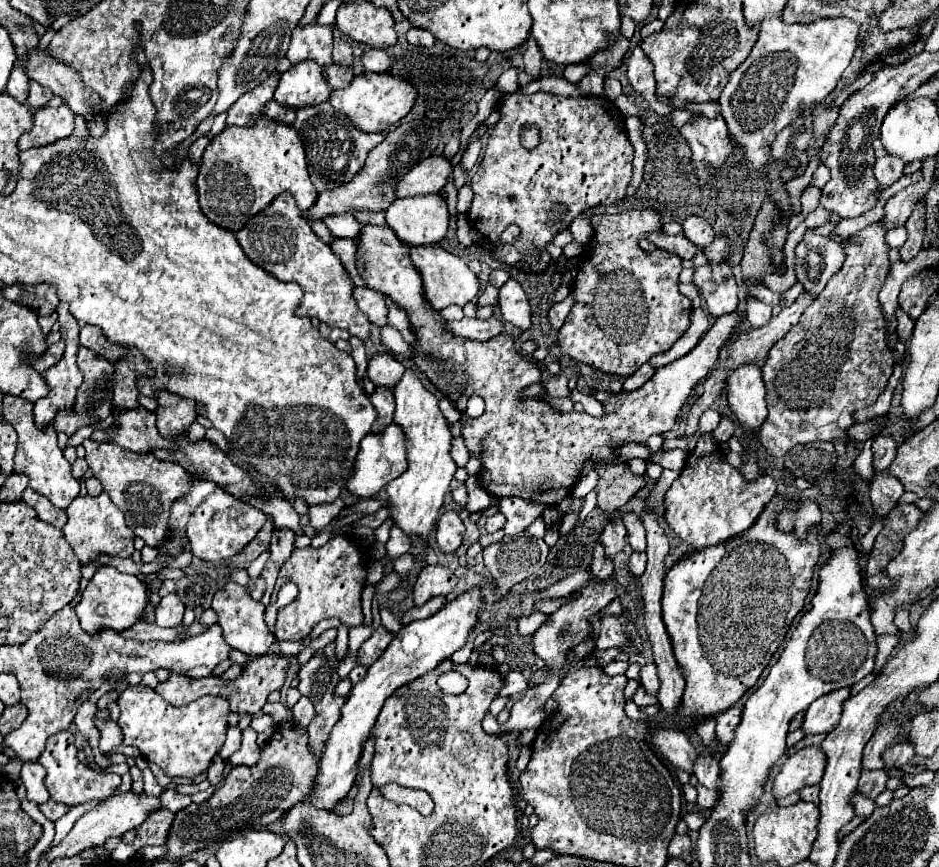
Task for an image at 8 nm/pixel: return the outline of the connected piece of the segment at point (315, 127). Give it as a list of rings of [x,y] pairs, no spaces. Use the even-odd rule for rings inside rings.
[[[329,101],[317,107],[297,109],[297,119],[293,127],[297,129],[299,139],[303,141],[309,175],[319,193],[325,189],[339,187],[341,183],[347,183],[349,179],[353,179],[353,175],[357,175],[357,171],[361,171],[361,167],[365,165],[367,153],[375,145],[379,145],[383,139],[383,133],[359,131],[345,115],[339,115],[339,111],[335,111]]]

